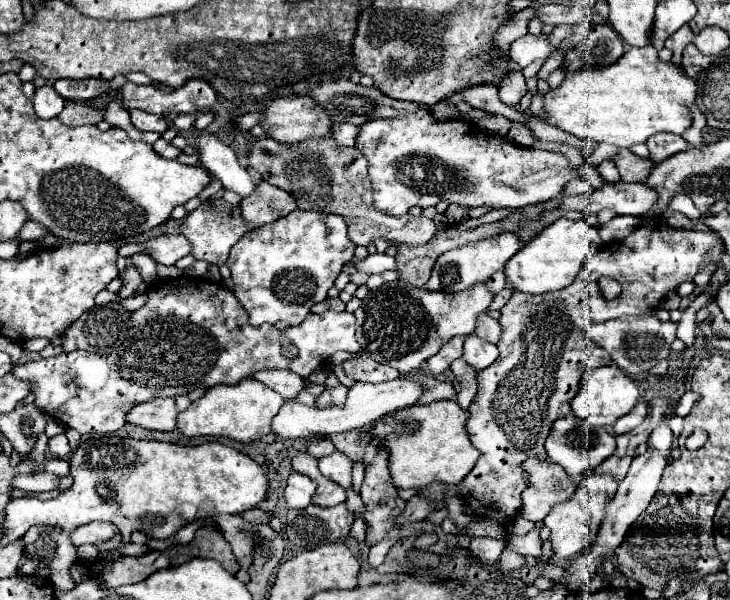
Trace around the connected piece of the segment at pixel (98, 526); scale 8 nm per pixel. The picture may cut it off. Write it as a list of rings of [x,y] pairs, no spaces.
[[[87,523],[87,525],[81,525],[77,527],[73,533],[71,533],[71,543],[75,547],[79,545],[85,545],[85,543],[101,543],[101,541],[107,541],[111,539],[117,531],[117,527],[113,525],[103,525],[103,523]]]

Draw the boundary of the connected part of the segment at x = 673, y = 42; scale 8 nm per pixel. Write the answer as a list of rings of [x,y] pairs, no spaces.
[[[683,25],[677,33],[673,33],[673,37],[669,37],[669,41],[665,41],[665,47],[673,51],[673,57],[681,57],[681,51],[685,49],[685,45],[693,43],[695,35],[691,33],[689,25]]]

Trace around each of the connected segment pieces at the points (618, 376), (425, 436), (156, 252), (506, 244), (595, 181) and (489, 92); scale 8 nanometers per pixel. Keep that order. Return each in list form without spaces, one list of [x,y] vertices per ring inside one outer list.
[[[609,365],[609,367],[597,367],[583,375],[581,387],[571,401],[571,411],[577,417],[589,421],[591,425],[603,427],[603,425],[613,425],[619,417],[631,413],[633,407],[637,405],[637,401],[639,401],[637,383],[631,377],[627,377],[625,373],[621,373],[621,369],[617,369],[615,365]]]
[[[435,401],[431,405],[413,405],[409,409],[401,409],[393,415],[385,415],[381,417],[371,433],[367,433],[363,437],[361,443],[369,443],[369,441],[377,441],[381,447],[389,449],[389,471],[393,477],[393,483],[399,489],[423,489],[435,481],[443,481],[447,485],[457,485],[463,481],[463,477],[475,467],[479,451],[471,445],[465,423],[469,419],[469,411],[463,411],[459,407],[457,401]]]
[[[159,235],[145,243],[127,243],[119,247],[119,257],[131,257],[135,253],[145,253],[161,265],[175,265],[181,257],[189,255],[189,241],[183,235]]]
[[[505,231],[505,233],[499,233],[495,237],[489,237],[489,239],[481,239],[481,241],[475,241],[475,243],[469,243],[465,247],[459,247],[459,249],[453,249],[453,251],[447,251],[443,253],[435,267],[433,267],[433,273],[431,273],[431,279],[427,281],[427,289],[429,291],[447,291],[447,293],[459,293],[459,291],[465,291],[469,289],[471,285],[477,285],[477,283],[485,283],[491,279],[491,275],[499,269],[505,267],[505,263],[509,261],[509,257],[513,257],[519,249],[523,247],[521,239],[517,233],[511,233],[511,231]]]
[[[581,167],[581,169],[579,169],[579,175],[581,175],[581,179],[585,179],[585,181],[591,185],[593,191],[601,189],[603,183],[605,183],[605,181],[601,179],[601,175],[599,175],[595,169],[591,169],[591,167]]]
[[[495,85],[469,87],[469,89],[461,91],[461,93],[457,93],[457,95],[451,99],[451,105],[457,105],[461,99],[465,99],[467,103],[471,103],[471,107],[475,107],[475,109],[503,115],[503,117],[507,117],[509,121],[521,121],[521,119],[523,119],[523,115],[521,115],[519,111],[515,111],[513,107],[501,103]]]

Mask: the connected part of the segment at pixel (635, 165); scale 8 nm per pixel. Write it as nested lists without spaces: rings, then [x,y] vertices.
[[[617,149],[617,153],[611,157],[611,161],[617,165],[619,173],[625,177],[627,181],[645,181],[651,175],[653,169],[653,161],[651,159],[641,159],[635,153],[631,153],[629,149]]]

